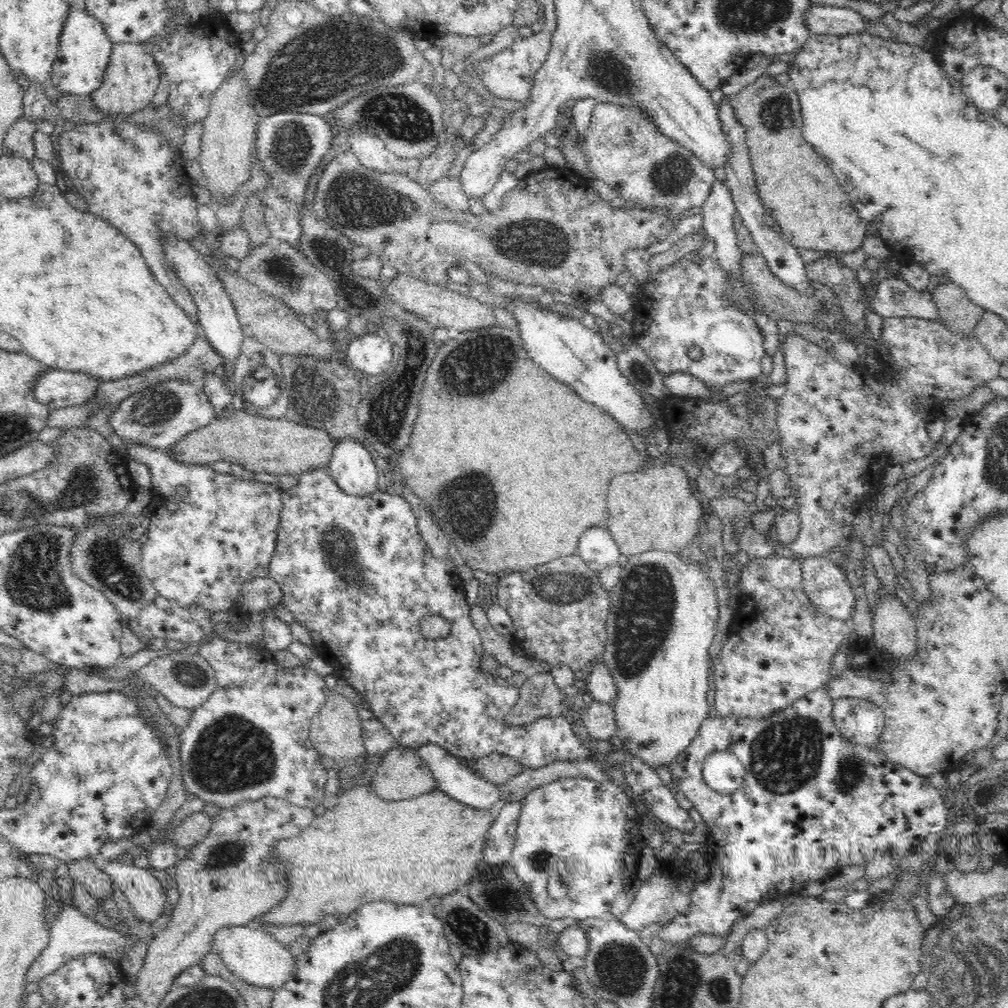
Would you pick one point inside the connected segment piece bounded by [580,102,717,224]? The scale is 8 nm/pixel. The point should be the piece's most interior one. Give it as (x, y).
(623, 148)

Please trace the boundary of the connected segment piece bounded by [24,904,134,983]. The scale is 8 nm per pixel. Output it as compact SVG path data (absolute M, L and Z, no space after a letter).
M64 905L50 928L50 939L47 947L40 953L25 972L24 980L28 983L37 983L44 976L48 976L59 969L65 962L82 955L100 955L111 958L114 954L120 954L130 946L134 946L134 940L128 935L122 935L113 929L108 929L93 921L86 915L82 915L74 905Z

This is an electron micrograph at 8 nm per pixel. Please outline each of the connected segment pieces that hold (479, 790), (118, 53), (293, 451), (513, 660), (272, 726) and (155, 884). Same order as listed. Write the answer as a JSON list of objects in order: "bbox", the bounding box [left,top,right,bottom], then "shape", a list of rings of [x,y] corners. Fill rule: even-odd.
[{"bbox":[416,744,501,810],"shape":[[[425,744],[418,747],[416,752],[426,763],[426,768],[430,769],[430,772],[436,777],[438,790],[443,791],[448,797],[476,810],[489,810],[501,800],[501,791],[498,787],[491,784],[489,780],[480,778],[466,765],[462,765],[460,757],[453,755],[445,748],[437,744]]]},{"bbox":[91,43,161,115],"shape":[[[113,43],[110,60],[100,83],[100,86],[95,91],[91,92],[91,100],[96,107],[98,107],[104,114],[110,113],[112,115],[124,113],[129,115],[134,111],[147,107],[153,101],[153,96],[160,84],[161,72],[160,65],[153,57],[152,53],[148,51],[148,45],[142,43]]]},{"bbox":[170,411,337,477],"shape":[[[234,411],[232,416],[214,418],[206,426],[190,432],[176,442],[170,450],[172,458],[186,465],[212,465],[223,461],[240,464],[254,474],[289,474],[293,477],[300,472],[325,468],[330,464],[337,442],[328,431],[307,427],[297,422],[274,417],[263,417],[246,412]]]},{"bbox":[470,604,537,678],"shape":[[[474,604],[470,613],[474,628],[481,636],[484,653],[496,659],[500,665],[512,668],[512,671],[523,672],[528,678],[535,676],[537,672],[530,658],[515,654],[511,646],[512,641],[500,635],[488,621],[486,609]]]},{"bbox":[178,635,330,809],"shape":[[[218,635],[214,636],[208,646],[198,650],[198,654],[214,668],[216,678],[219,680],[218,688],[214,690],[208,700],[204,701],[204,704],[201,704],[193,711],[188,726],[178,736],[178,739],[180,739],[180,770],[182,771],[182,780],[187,789],[188,797],[190,794],[196,795],[204,801],[205,805],[217,805],[220,809],[234,807],[239,803],[260,800],[260,798],[265,798],[266,796],[285,799],[290,804],[302,808],[316,808],[324,801],[326,780],[329,778],[329,771],[319,761],[321,754],[311,745],[310,740],[311,721],[317,716],[322,704],[327,701],[327,697],[330,694],[324,678],[308,666],[303,665],[299,668],[282,668],[282,680],[280,680],[280,668],[275,662],[272,652],[264,654],[264,664],[260,666],[260,658],[262,658],[260,652],[262,650],[253,649],[249,644],[226,641]]]},{"bbox":[99,860,165,924],"shape":[[[99,860],[99,867],[128,898],[141,922],[152,924],[164,912],[165,890],[148,868],[139,868],[123,860]]]}]

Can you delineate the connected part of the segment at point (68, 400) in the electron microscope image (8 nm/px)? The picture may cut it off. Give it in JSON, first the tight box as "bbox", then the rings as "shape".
{"bbox":[33,369,100,409],"shape":[[[48,369],[33,384],[33,397],[50,409],[87,403],[94,395],[100,378],[85,372]]]}

